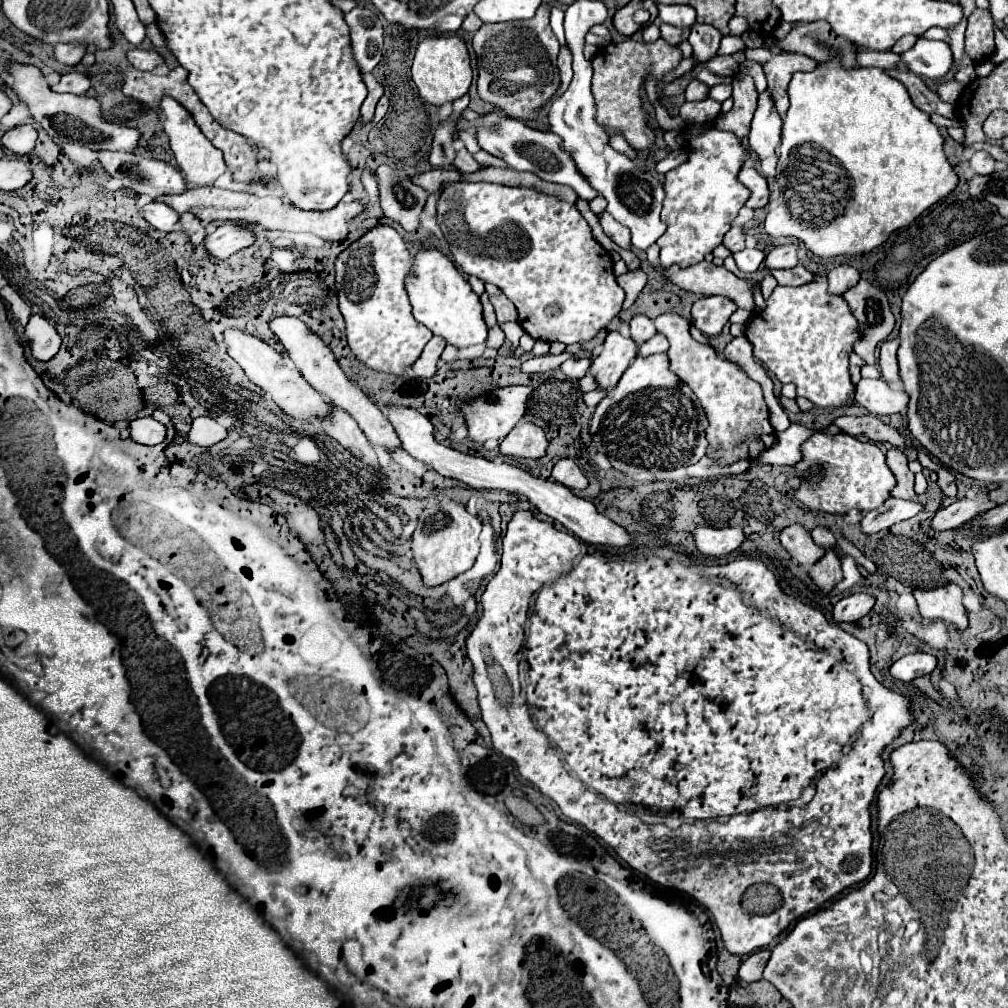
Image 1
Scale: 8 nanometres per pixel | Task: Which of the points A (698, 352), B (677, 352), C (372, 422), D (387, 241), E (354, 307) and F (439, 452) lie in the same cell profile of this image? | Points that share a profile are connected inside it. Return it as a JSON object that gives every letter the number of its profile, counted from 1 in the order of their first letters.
{"A":1,"B":1,"C":2,"D":3,"E":3,"F":4}

